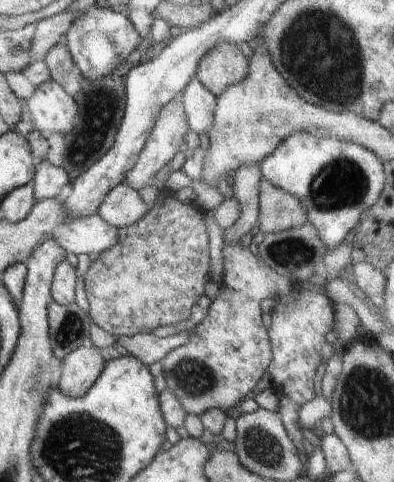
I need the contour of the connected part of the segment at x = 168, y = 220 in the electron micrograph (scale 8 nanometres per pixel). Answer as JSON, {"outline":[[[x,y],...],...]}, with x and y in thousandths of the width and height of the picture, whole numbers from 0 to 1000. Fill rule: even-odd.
{"outline":[[[411,394],[391,427],[345,465],[299,473],[297,488],[292,504],[226,548],[213,573],[223,654],[236,674],[264,676],[274,691],[302,699],[378,693],[406,674],[439,676],[475,662],[530,583],[533,517],[520,438],[490,419],[472,423],[444,402]]]}

